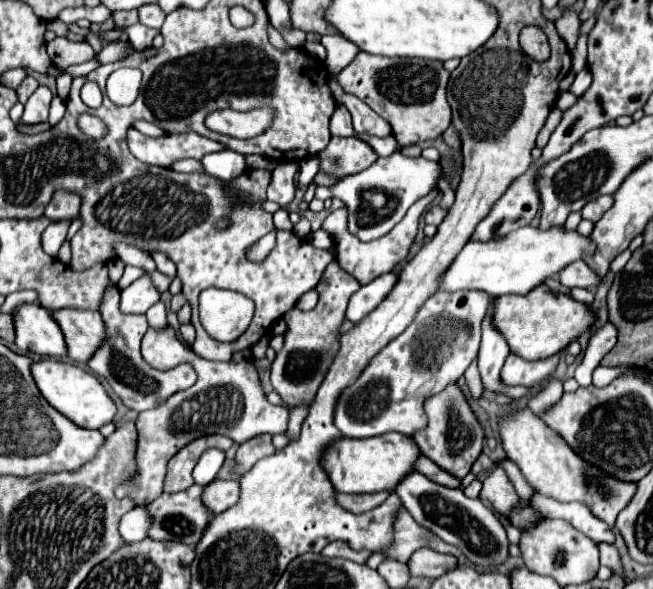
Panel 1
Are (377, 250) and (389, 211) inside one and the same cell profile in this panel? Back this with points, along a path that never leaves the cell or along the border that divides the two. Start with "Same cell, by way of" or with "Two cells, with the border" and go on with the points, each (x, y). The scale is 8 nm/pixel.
Two cells, with the border (353, 235), (366, 243), (379, 239), (381, 236), (386, 236), (401, 222), (409, 208), (412, 208), (413, 204), (416, 203)

